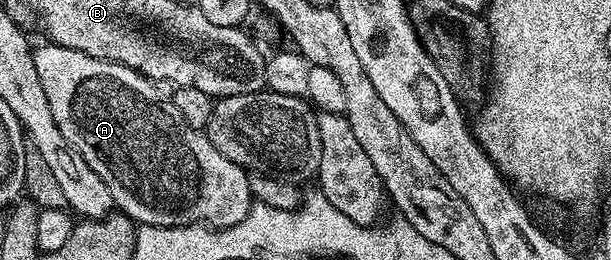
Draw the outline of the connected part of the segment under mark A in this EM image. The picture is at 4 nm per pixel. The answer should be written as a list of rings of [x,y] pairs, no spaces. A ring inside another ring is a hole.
[[[54,42],[46,43],[40,48],[38,45],[34,49],[34,54],[37,78],[41,80],[41,90],[45,92],[45,98],[49,100],[49,110],[53,110],[53,122],[57,126],[57,130],[61,130],[61,134],[65,136],[65,142],[69,142],[71,149],[77,154],[81,154],[81,158],[85,158],[85,162],[89,162],[89,167],[97,174],[97,178],[101,178],[101,182],[105,182],[105,186],[109,186],[109,194],[118,211],[135,221],[136,225],[148,224],[162,228],[186,228],[188,226],[228,228],[229,226],[237,226],[237,222],[244,220],[253,203],[251,187],[247,181],[248,169],[244,168],[242,164],[235,164],[229,158],[225,158],[225,154],[221,154],[221,150],[217,150],[211,145],[200,129],[189,126],[189,122],[185,122],[185,118],[181,118],[181,110],[177,110],[174,99],[167,97],[166,100],[155,89],[158,87],[152,81],[142,76],[140,72],[126,68],[124,64],[117,64],[113,60],[98,60],[92,56],[86,56],[83,52],[66,48]]]

